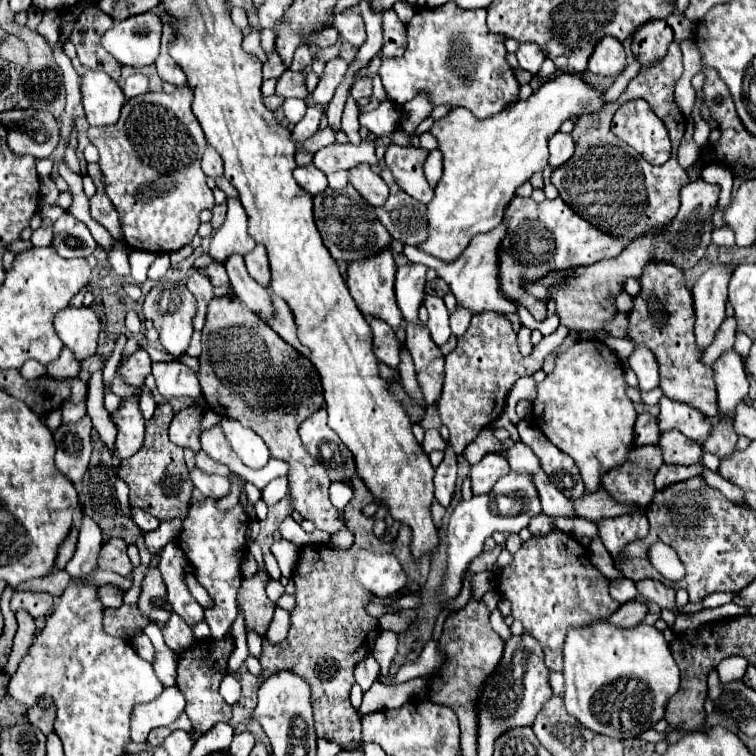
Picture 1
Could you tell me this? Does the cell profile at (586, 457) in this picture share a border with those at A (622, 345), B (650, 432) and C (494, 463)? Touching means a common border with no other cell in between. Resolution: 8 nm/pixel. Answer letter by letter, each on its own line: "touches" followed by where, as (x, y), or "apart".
A: touches (611, 351)
B: touches (633, 429)
C: apart

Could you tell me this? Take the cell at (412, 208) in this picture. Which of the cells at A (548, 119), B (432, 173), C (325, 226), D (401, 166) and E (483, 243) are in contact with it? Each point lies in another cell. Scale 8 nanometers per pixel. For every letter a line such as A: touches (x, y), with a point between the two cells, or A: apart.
A: touches (428, 226)
B: apart
C: touches (383, 224)
D: touches (408, 194)
E: touches (411, 246)

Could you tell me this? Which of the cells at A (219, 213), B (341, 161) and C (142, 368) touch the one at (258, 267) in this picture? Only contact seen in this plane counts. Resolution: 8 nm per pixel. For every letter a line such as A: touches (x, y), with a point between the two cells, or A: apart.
A: apart
B: apart
C: apart

